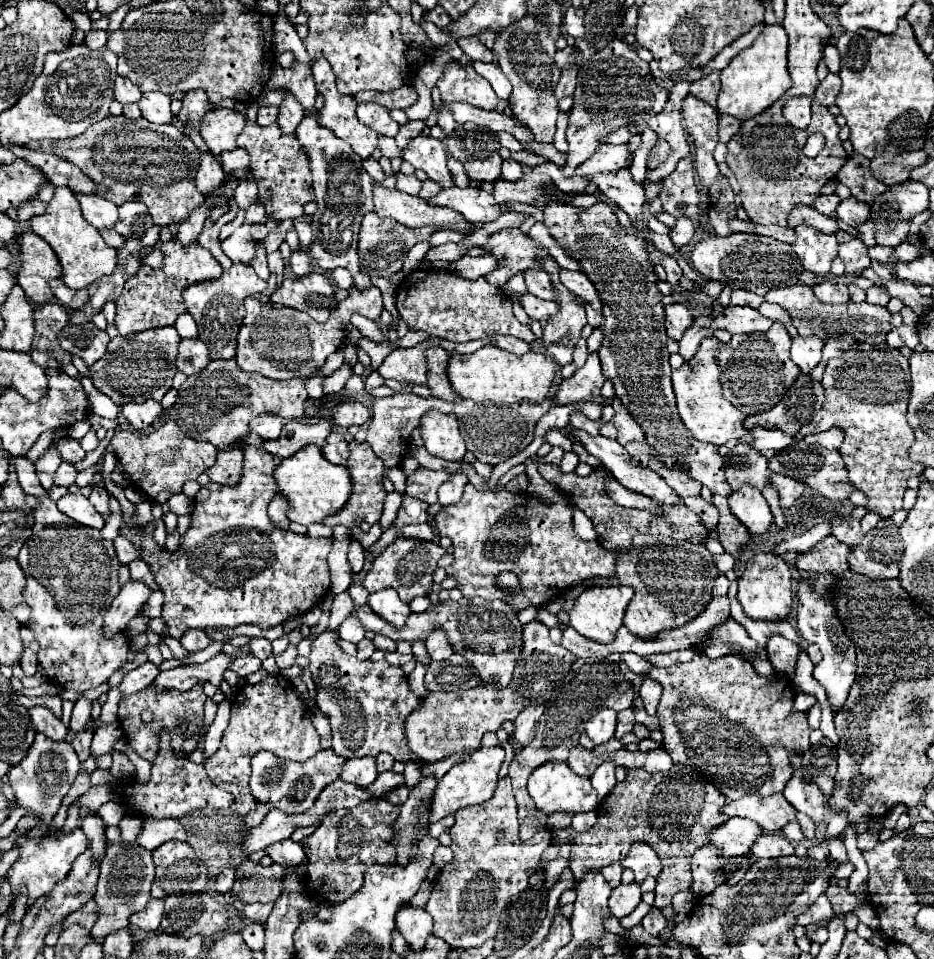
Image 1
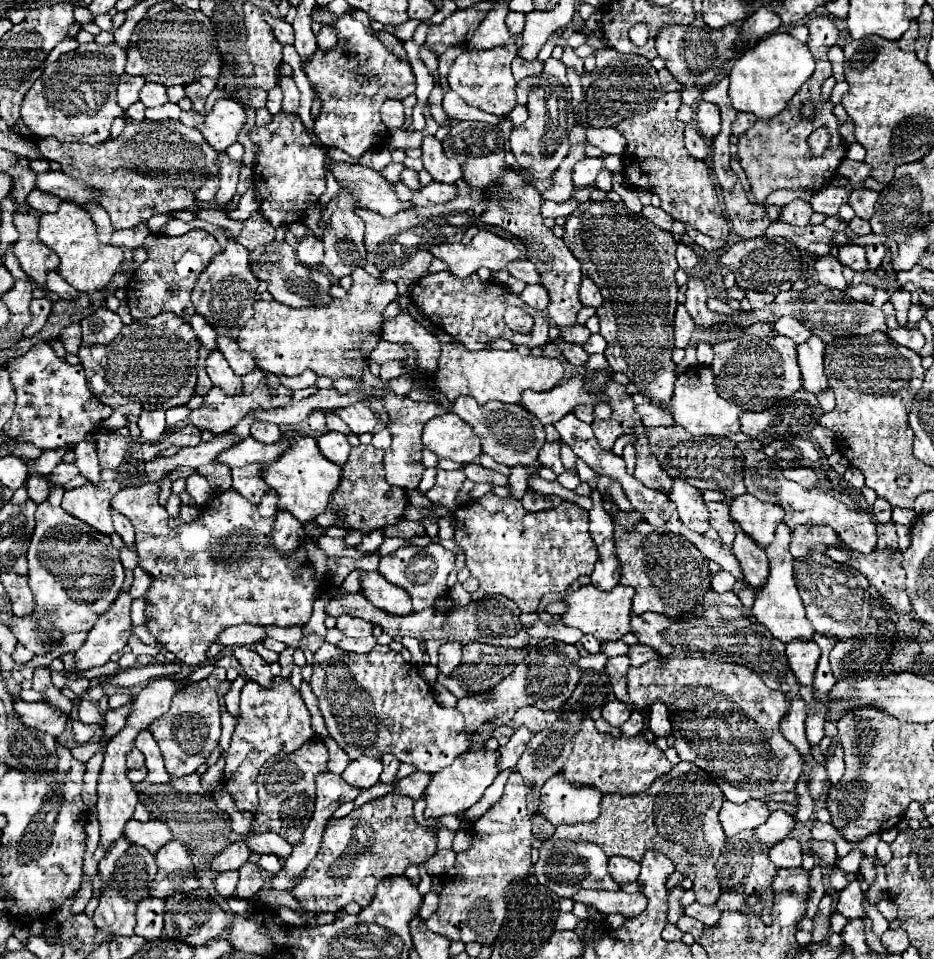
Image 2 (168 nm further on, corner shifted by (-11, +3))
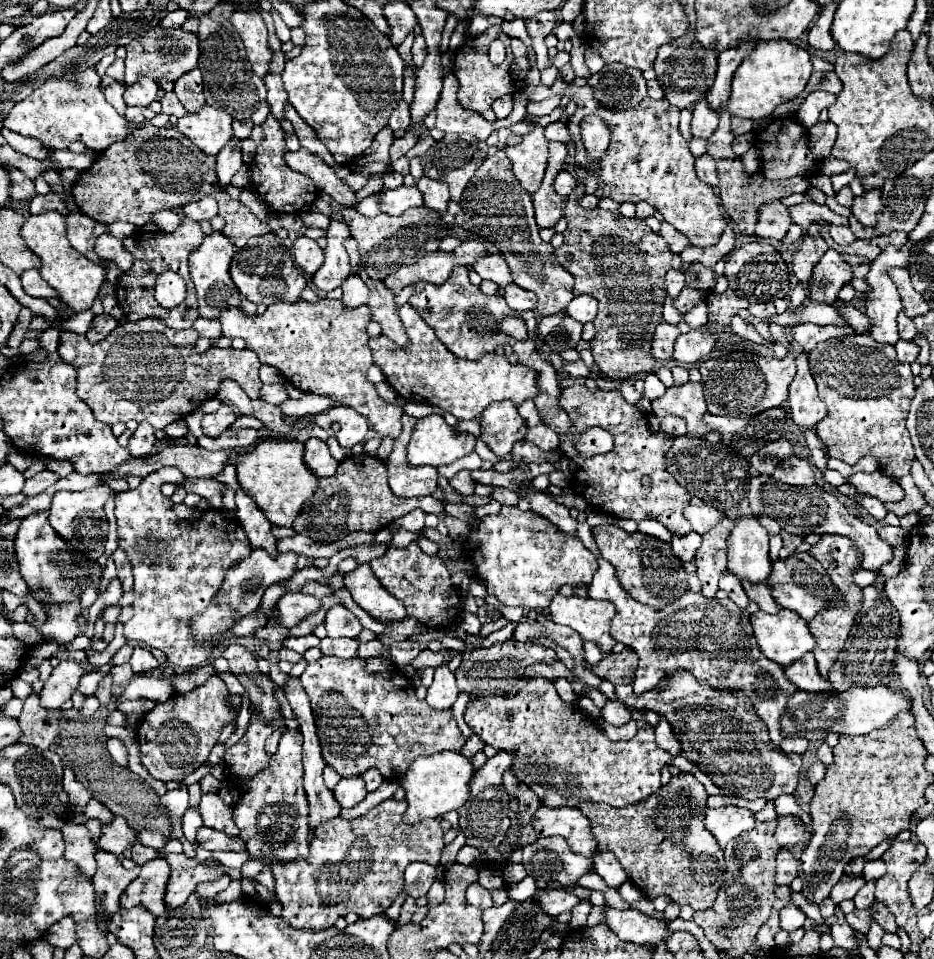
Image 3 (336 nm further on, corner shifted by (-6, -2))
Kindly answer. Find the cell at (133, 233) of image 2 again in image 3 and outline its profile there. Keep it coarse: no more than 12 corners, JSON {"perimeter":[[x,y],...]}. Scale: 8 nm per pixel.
{"perimeter":[[110,234],[96,238],[96,254],[114,262],[122,272],[130,270],[132,256]]}

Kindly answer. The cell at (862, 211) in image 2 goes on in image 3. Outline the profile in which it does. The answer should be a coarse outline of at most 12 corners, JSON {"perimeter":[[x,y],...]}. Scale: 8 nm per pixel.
{"perimeter":[[866,190],[854,198],[852,214],[874,226],[882,212],[882,190]]}

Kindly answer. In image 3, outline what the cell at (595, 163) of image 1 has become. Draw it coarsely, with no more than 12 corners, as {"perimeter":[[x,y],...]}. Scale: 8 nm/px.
{"perimeter":[[566,170],[558,172],[554,192],[566,198],[576,188],[576,178]]}

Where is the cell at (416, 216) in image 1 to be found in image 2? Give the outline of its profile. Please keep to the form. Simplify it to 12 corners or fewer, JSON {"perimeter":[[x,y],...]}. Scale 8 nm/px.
{"perimeter":[[331,163],[363,209],[393,217],[413,207],[365,165]]}

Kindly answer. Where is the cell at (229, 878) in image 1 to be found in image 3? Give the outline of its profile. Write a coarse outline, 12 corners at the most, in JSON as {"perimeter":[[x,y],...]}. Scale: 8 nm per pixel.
{"perimeter":[[220,876],[214,882],[198,884],[200,898],[212,898],[226,890],[230,876]]}

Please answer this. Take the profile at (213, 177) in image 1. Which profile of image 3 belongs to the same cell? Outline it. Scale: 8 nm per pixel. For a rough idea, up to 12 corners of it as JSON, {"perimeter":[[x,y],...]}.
{"perimeter":[[212,196],[186,204],[186,218],[196,222],[212,220],[218,204]]}

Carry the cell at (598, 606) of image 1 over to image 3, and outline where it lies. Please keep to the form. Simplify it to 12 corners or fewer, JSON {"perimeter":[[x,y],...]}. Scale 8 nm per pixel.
{"perimeter":[[556,594],[552,622],[574,628],[604,654],[614,606],[608,600]]}

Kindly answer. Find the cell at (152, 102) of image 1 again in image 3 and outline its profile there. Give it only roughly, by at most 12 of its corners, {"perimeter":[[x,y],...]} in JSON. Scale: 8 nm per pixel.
{"perimeter":[[138,80],[126,86],[128,106],[148,106],[156,100],[158,84]]}

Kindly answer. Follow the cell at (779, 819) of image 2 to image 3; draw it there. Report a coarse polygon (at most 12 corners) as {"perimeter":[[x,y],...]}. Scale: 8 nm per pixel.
{"perimeter":[[780,816],[774,838],[782,848],[810,842],[812,824]]}

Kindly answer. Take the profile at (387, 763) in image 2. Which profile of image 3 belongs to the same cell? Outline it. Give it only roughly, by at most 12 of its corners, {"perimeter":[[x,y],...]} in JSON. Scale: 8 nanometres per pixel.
{"perimeter":[[376,768],[364,772],[362,778],[366,782],[366,790],[374,790],[382,784],[384,778]]}

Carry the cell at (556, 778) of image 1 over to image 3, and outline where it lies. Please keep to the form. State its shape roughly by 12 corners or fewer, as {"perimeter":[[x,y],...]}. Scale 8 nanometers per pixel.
{"perimeter":[[540,806],[538,838],[562,836],[572,852],[598,852],[590,820],[578,808]]}

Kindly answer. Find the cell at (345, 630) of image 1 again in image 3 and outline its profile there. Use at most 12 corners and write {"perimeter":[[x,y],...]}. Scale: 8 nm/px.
{"perimeter":[[336,604],[326,612],[330,638],[356,638],[362,624],[350,610]]}

